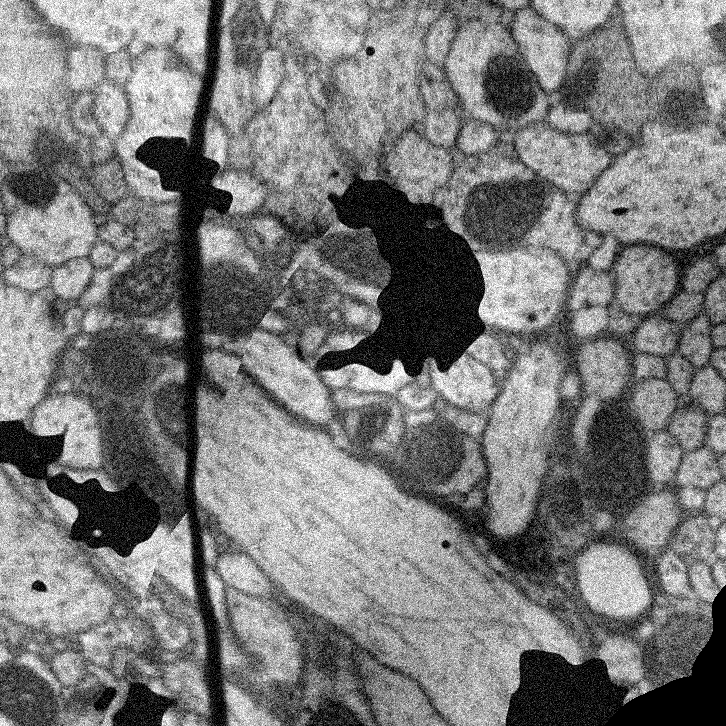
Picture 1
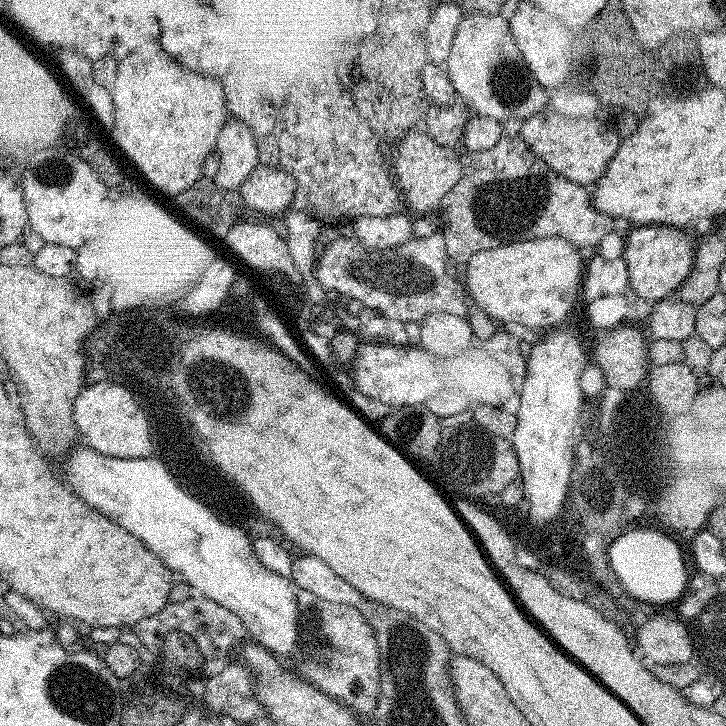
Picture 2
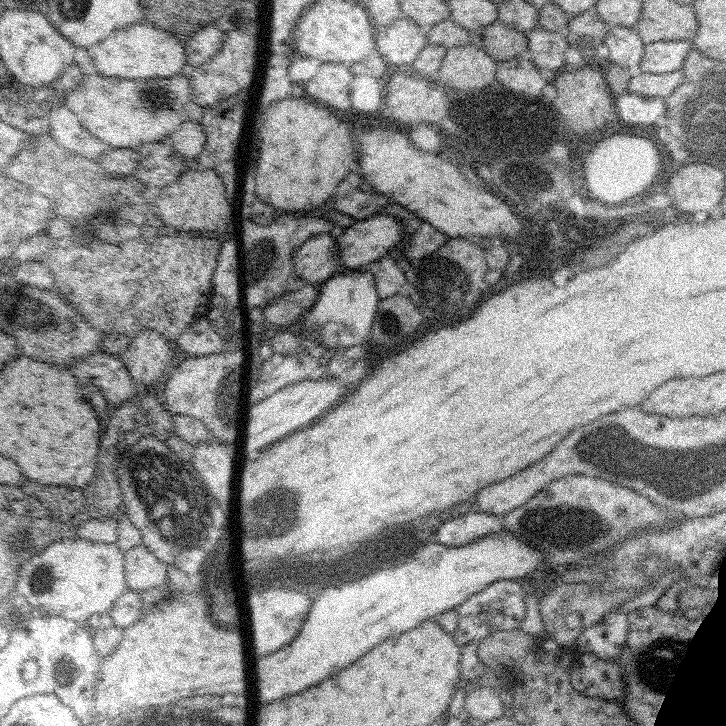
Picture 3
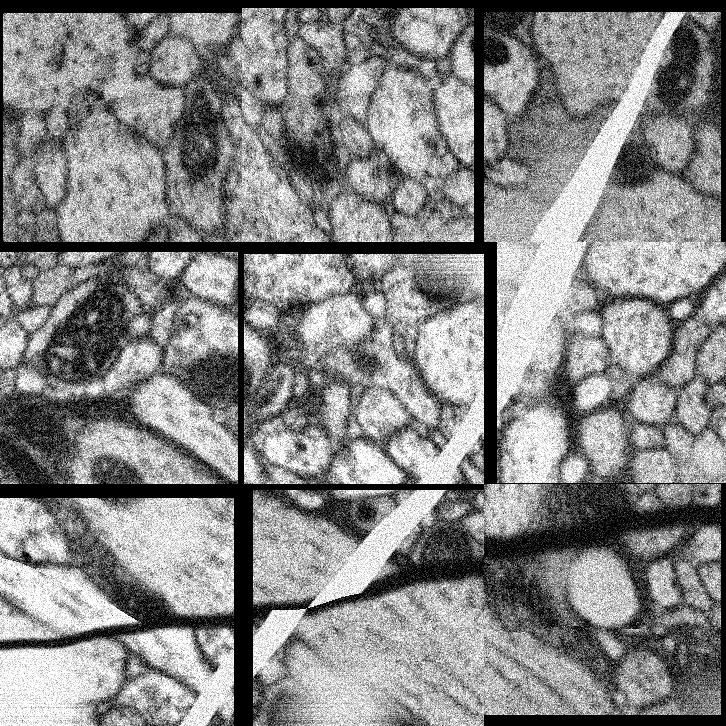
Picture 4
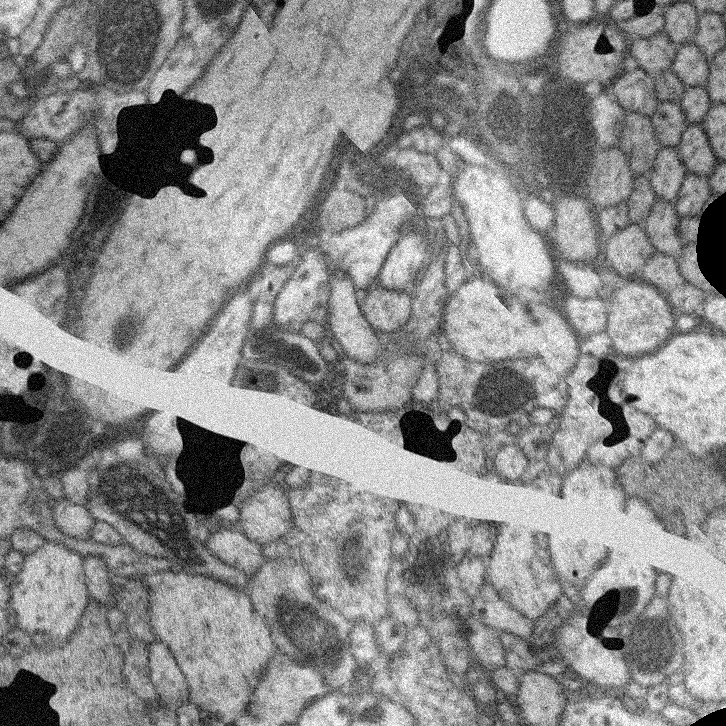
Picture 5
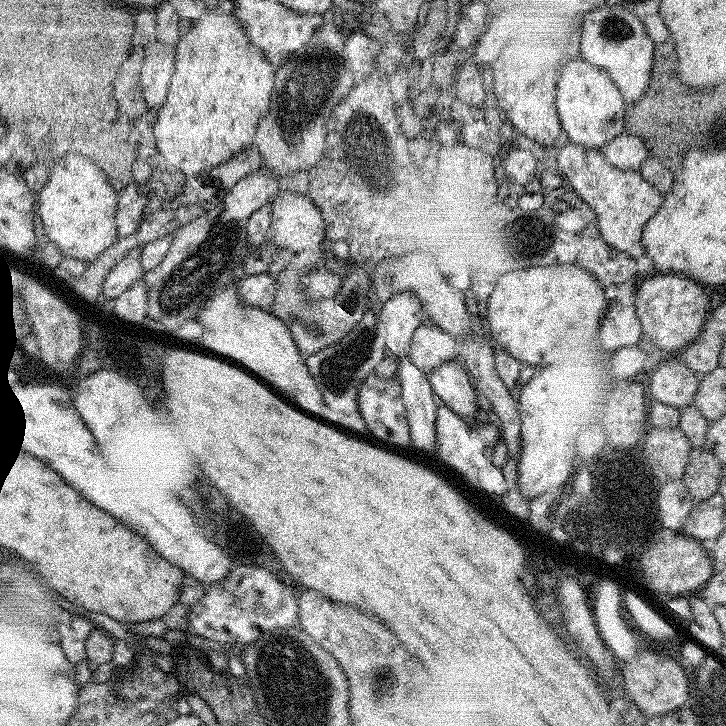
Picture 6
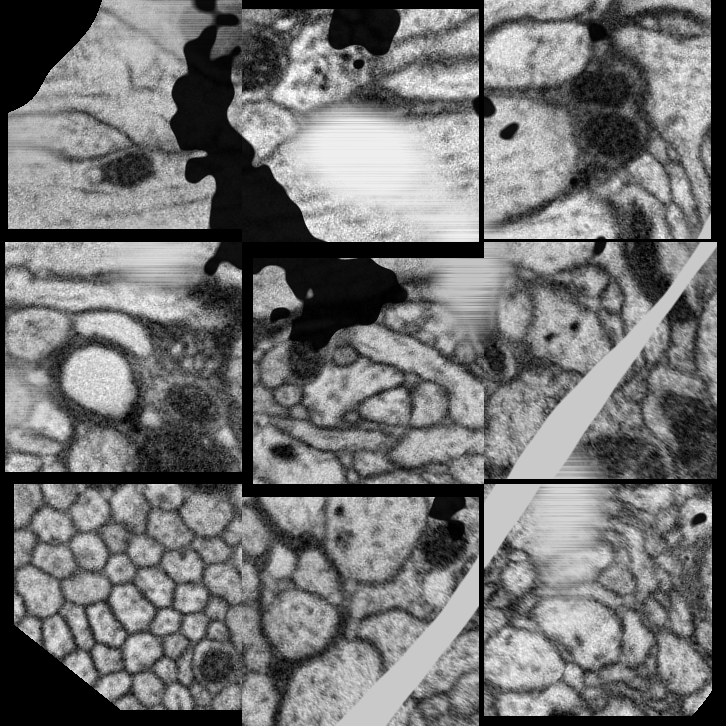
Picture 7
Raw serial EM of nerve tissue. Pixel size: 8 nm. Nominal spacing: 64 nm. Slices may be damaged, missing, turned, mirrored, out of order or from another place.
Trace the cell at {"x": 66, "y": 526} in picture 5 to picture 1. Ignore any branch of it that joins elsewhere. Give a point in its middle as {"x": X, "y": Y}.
{"x": 68, "y": 280}

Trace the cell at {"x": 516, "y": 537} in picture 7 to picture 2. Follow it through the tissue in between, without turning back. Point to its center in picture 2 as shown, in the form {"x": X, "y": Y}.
{"x": 425, "y": 171}

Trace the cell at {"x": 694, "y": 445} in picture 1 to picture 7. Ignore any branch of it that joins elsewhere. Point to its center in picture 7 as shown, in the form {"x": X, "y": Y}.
{"x": 166, "y": 529}

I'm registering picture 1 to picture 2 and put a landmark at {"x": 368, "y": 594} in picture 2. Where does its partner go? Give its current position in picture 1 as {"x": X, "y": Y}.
{"x": 298, "y": 598}

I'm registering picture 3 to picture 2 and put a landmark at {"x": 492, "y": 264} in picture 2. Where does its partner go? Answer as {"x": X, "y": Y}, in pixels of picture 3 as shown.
{"x": 275, "y": 184}

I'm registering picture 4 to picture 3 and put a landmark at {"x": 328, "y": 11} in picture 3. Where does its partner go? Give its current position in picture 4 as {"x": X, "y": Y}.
{"x": 652, "y": 324}

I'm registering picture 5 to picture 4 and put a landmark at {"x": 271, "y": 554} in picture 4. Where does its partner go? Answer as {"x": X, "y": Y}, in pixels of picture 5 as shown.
{"x": 225, "y": 211}

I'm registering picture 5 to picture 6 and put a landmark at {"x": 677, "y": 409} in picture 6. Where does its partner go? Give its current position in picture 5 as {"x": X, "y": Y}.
{"x": 629, "y": 225}

